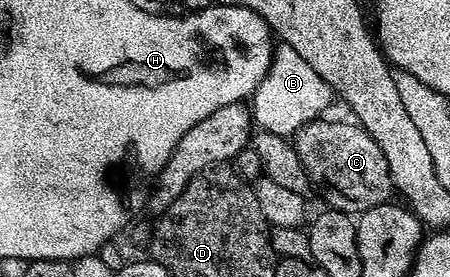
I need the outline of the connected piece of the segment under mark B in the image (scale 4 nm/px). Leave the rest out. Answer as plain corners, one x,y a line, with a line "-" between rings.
285,44
275,45
274,55
270,61
264,80
254,89
252,95
252,122
258,130
267,130
283,136
297,135
300,128
310,122
316,122
327,113
330,101
335,101
336,95
315,70
300,60
296,48

